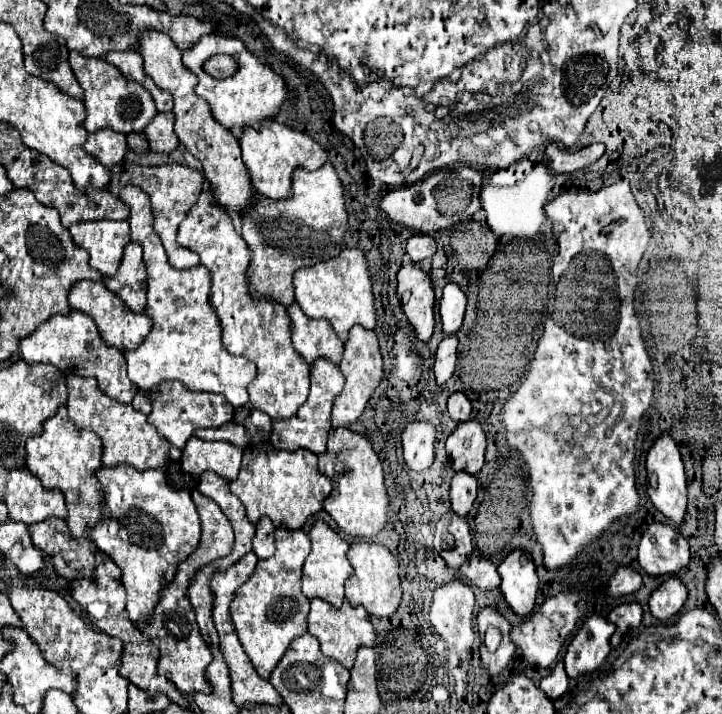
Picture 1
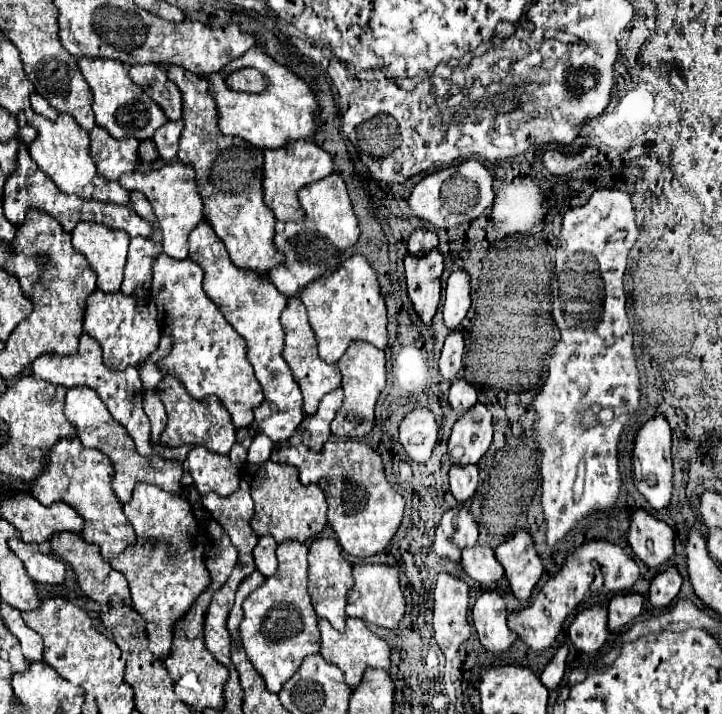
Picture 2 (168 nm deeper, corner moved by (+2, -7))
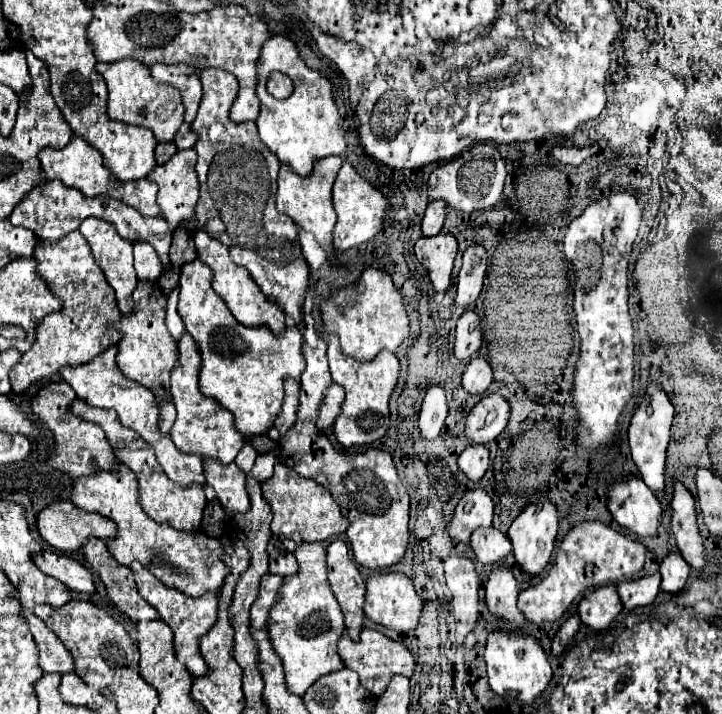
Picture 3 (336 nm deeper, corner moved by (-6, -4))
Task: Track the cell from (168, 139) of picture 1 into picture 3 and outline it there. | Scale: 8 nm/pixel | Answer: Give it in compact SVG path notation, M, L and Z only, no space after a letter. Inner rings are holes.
M183 123L175 135L175 145L177 149L191 149L197 143L199 135L195 135L195 131L191 129L189 123Z

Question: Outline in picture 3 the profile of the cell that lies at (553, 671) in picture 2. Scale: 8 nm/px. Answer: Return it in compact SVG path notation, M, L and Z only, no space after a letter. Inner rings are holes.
M573 613L573 615L559 627L559 631L555 633L555 639L553 639L553 649L551 649L553 655L561 655L561 653L567 649L567 645L569 645L569 643L573 641L573 637L575 637L579 625L581 625L581 621L579 621L577 613Z

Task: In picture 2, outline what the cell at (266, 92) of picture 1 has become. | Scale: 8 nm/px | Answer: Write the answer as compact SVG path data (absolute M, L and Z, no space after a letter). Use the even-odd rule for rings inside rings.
M253 46L243 56L231 60L227 66L223 66L223 70L219 70L219 74L207 74L207 80L211 80L209 94L217 102L219 130L225 136L239 136L257 148L283 148L287 146L289 140L311 138L311 134L317 128L315 124L317 102L309 86L301 78L297 78L291 70L271 60L259 46ZM245 66L257 68L267 76L267 88L263 92L259 94L233 92L225 86L225 76Z

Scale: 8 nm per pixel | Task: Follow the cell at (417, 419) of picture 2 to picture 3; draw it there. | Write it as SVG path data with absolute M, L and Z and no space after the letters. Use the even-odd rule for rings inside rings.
M435 383L429 387L423 399L423 407L419 413L419 429L425 439L435 439L443 427L447 417L447 403L445 403L445 389L443 385Z

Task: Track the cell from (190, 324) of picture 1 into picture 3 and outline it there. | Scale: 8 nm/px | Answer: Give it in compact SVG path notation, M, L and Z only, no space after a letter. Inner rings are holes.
M199 259L181 267L179 289L179 315L185 329L197 341L203 357L199 391L233 413L235 429L245 439L267 433L281 411L283 381L299 381L303 373L305 359L301 353L301 331L295 325L287 325L283 333L275 335L273 331L265 331L265 327L243 327L241 323L235 323L227 305L211 287L211 269Z

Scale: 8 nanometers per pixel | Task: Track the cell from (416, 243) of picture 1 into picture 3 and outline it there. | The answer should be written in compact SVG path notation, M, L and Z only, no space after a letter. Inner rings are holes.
M435 199L435 201L429 201L427 203L427 209L425 209L425 217L423 217L423 235L437 235L443 227L443 221L445 221L445 215L447 215L447 203L443 203L443 199Z

